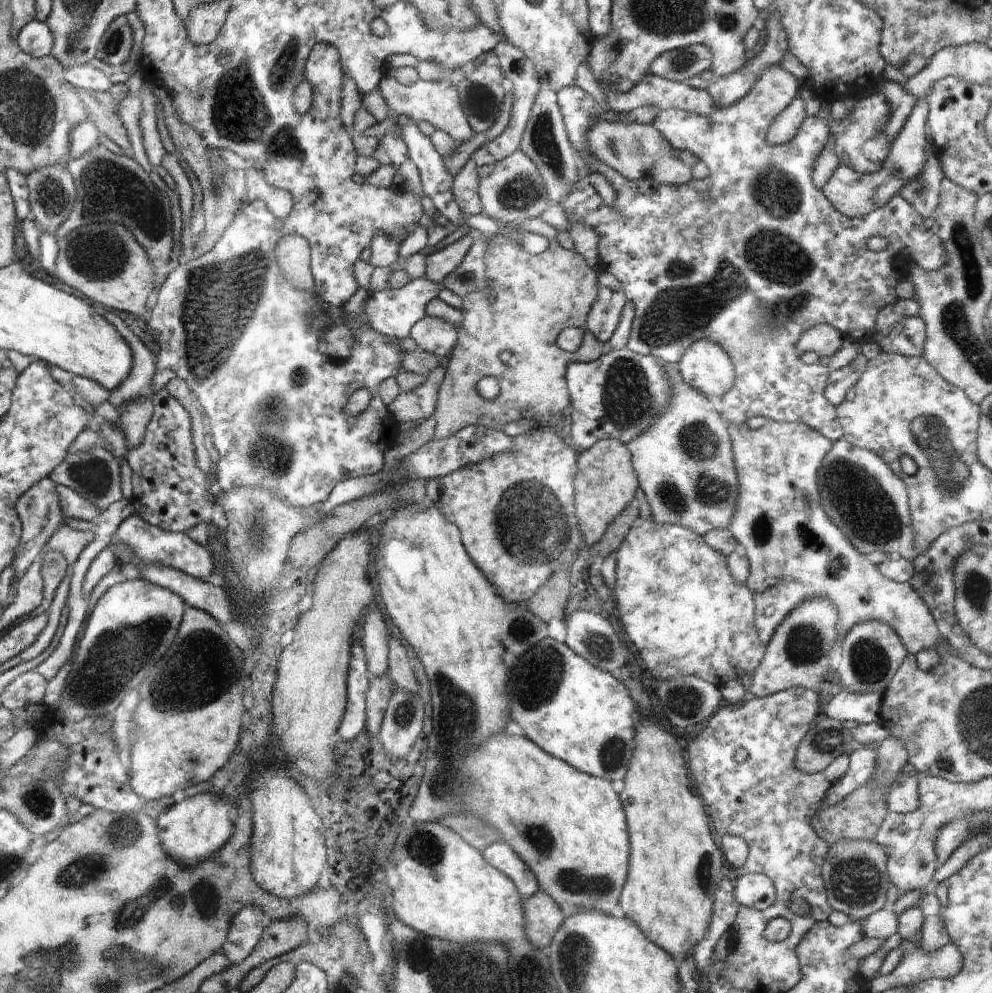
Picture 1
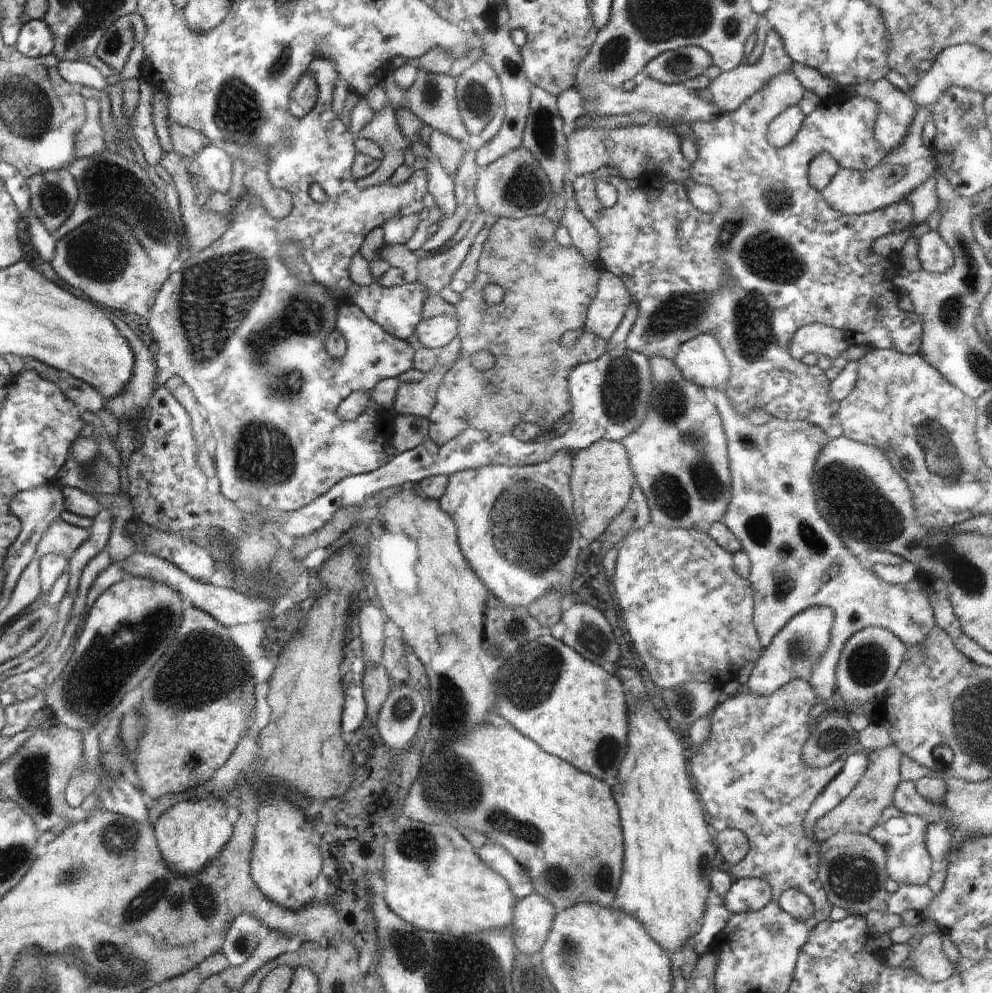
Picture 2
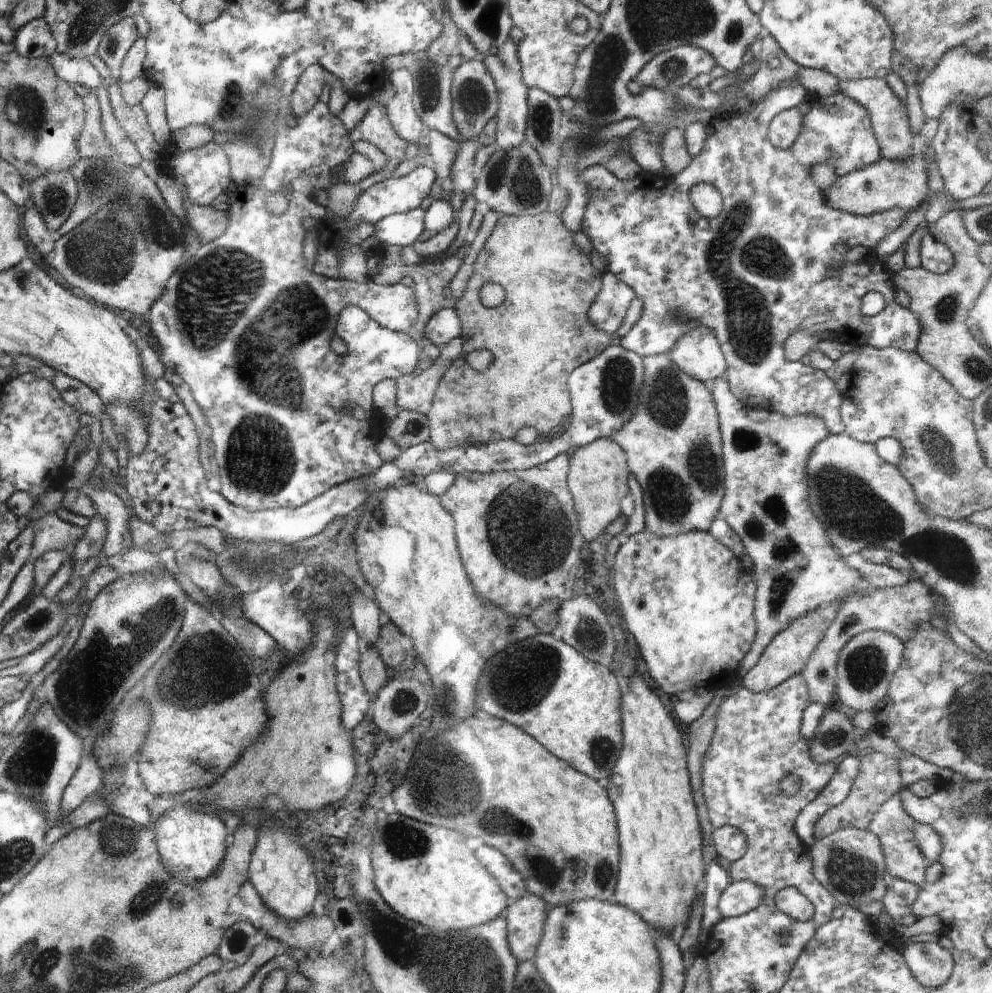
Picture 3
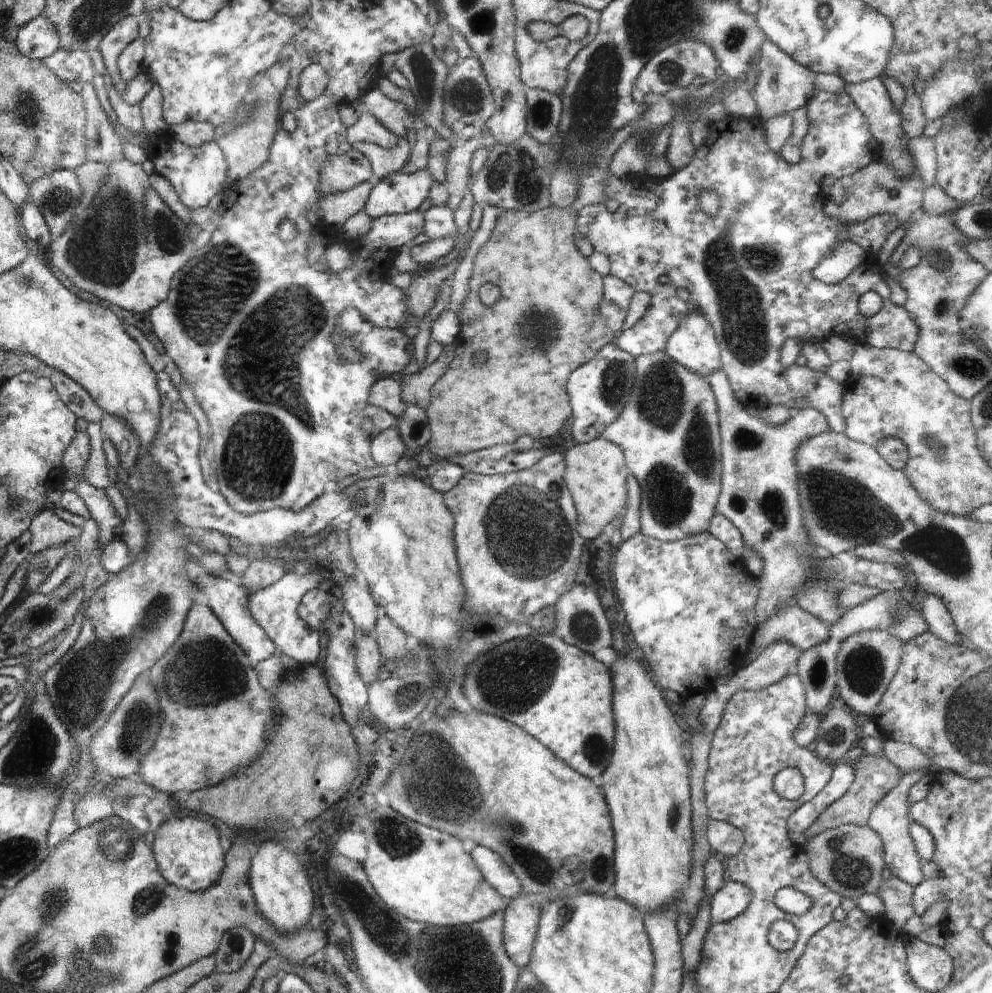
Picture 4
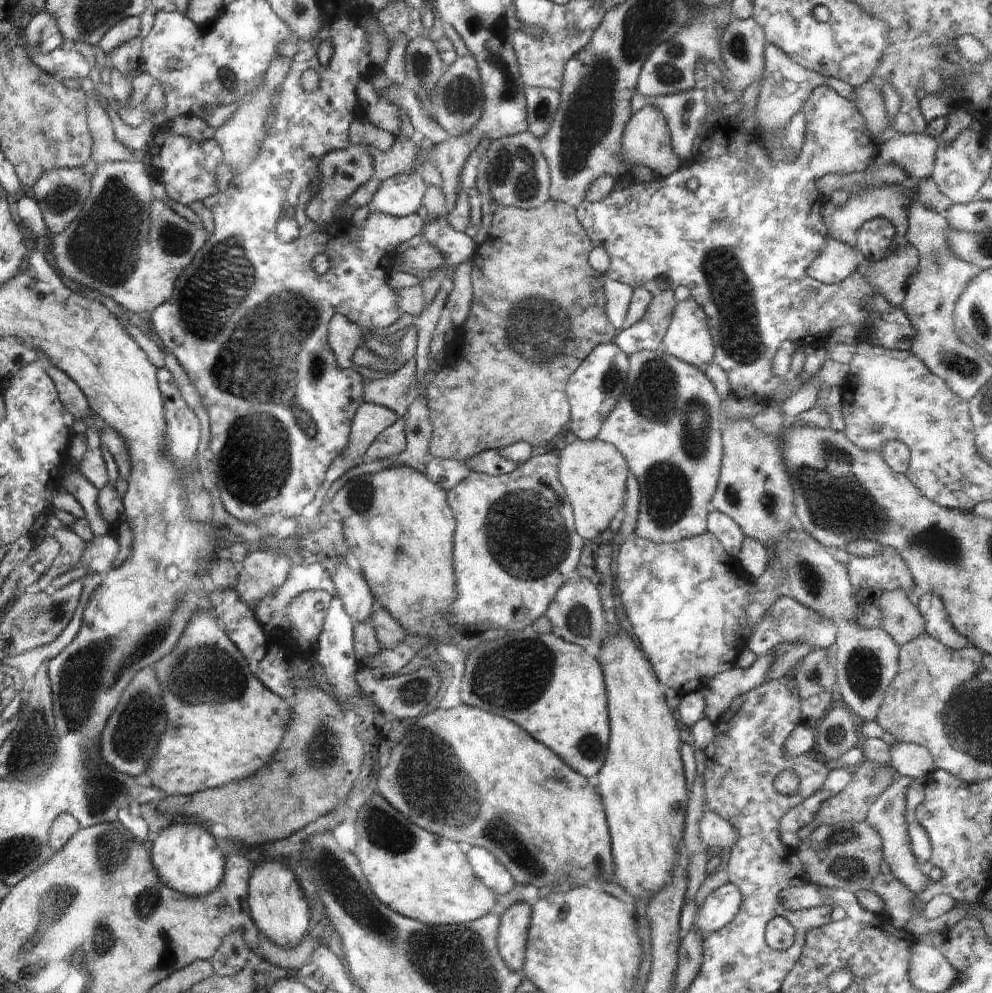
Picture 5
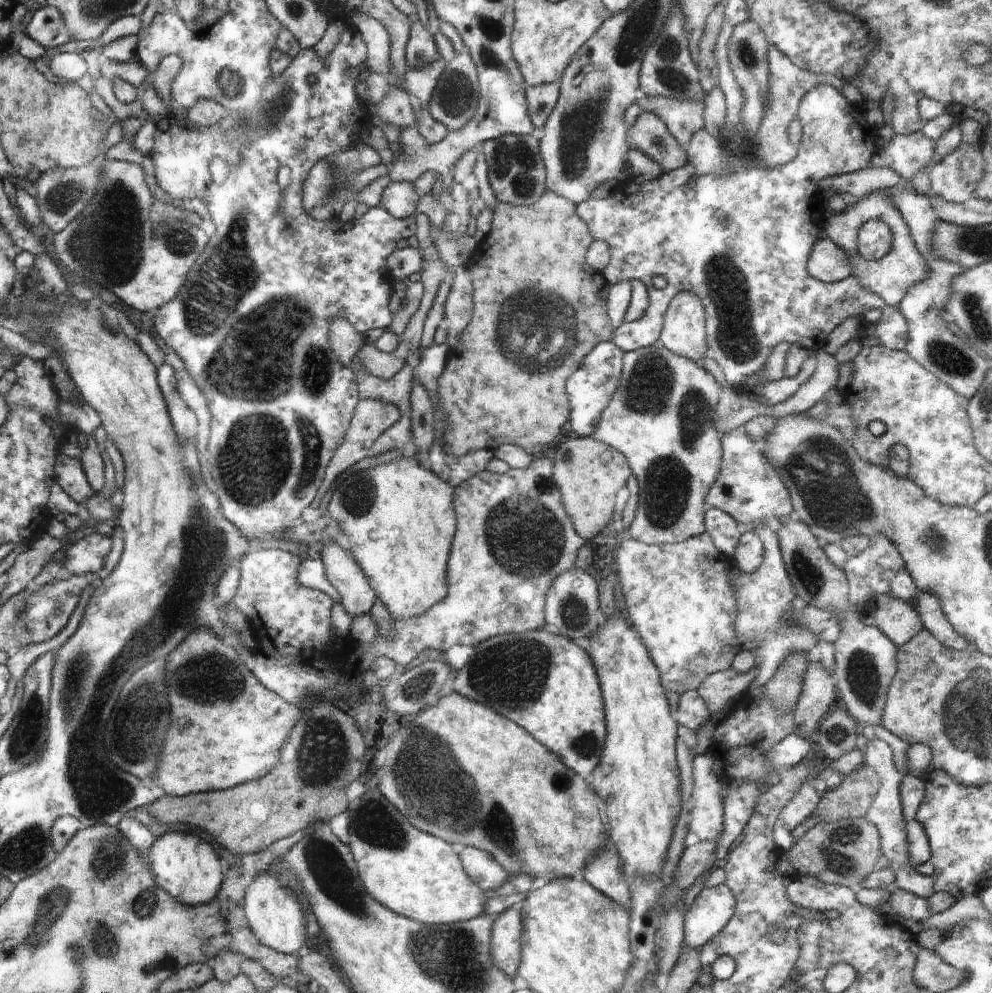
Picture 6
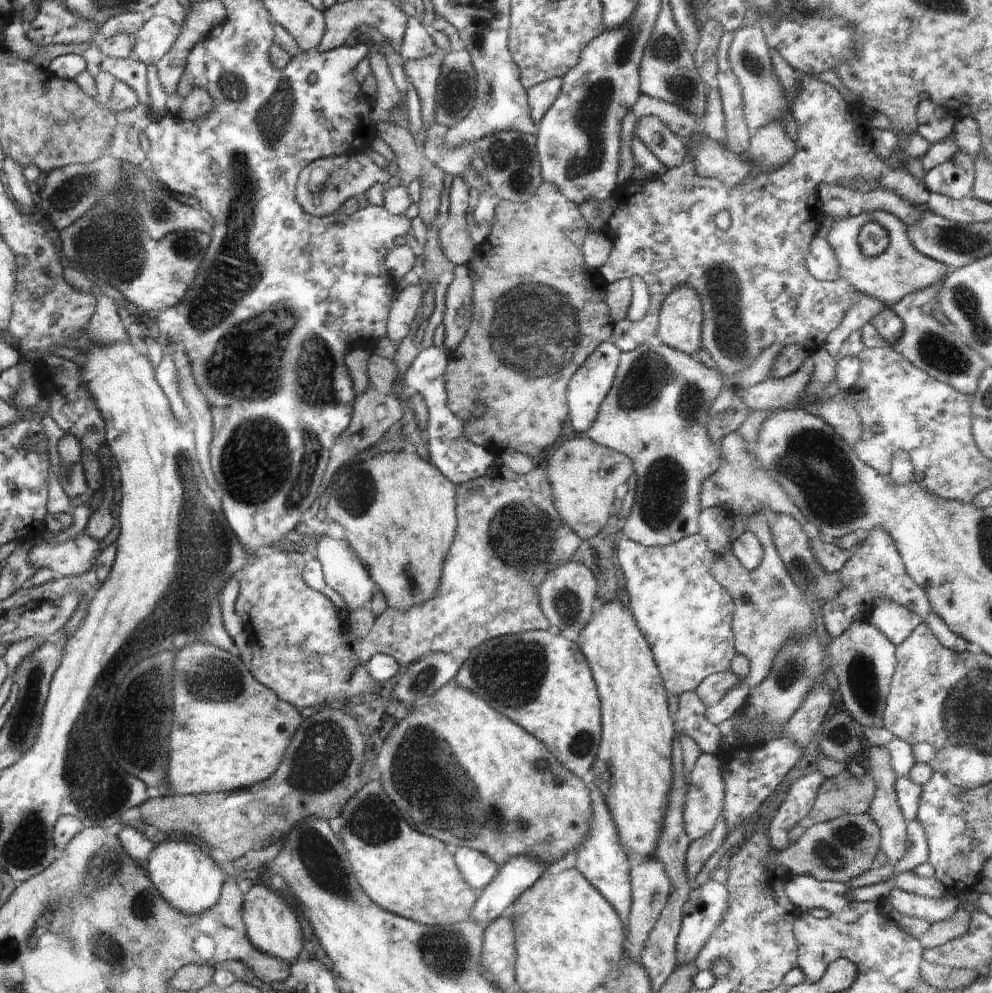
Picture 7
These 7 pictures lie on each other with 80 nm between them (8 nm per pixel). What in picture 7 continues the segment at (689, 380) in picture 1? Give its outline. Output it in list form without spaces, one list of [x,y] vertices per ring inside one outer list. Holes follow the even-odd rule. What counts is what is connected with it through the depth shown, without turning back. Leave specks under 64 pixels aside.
[[[686,283],[674,288],[657,312],[656,335],[665,346],[694,355],[702,346],[701,300]]]

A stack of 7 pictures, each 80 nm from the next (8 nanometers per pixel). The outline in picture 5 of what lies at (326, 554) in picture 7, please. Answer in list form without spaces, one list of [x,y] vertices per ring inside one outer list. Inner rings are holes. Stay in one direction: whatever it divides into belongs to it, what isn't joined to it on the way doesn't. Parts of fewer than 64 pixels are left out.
[[[334,563],[336,573],[332,578],[336,596],[342,601],[346,614],[357,625],[371,624],[373,606],[376,604],[368,583],[363,575],[355,574],[347,564]]]

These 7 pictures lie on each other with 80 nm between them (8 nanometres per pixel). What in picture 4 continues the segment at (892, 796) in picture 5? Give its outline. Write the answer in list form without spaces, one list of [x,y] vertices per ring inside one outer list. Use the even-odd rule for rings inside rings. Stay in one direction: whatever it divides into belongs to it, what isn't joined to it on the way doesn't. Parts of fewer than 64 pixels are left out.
[[[933,763],[923,772],[908,772],[903,774],[902,779],[894,786],[886,796],[876,804],[876,807],[870,812],[867,826],[876,832],[883,843],[884,862],[890,869],[893,876],[900,878],[903,882],[912,887],[919,886],[925,876],[922,873],[922,861],[916,853],[914,842],[910,837],[909,827],[912,821],[909,817],[909,808],[912,804],[923,800],[931,789],[931,773],[943,772]]]

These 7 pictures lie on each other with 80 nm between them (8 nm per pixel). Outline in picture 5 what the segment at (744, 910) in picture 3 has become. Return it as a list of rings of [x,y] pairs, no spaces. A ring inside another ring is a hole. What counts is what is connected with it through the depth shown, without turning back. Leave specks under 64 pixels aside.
[[[734,883],[720,886],[706,898],[702,910],[695,914],[694,925],[706,936],[726,926],[742,906],[743,894]]]

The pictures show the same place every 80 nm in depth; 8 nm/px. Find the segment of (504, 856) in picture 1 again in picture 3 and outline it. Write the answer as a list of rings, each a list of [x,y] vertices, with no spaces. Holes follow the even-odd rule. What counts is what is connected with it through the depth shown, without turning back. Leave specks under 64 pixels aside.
[[[483,845],[474,852],[474,856],[479,864],[482,864],[482,868],[486,868],[490,876],[494,876],[494,880],[500,884],[502,892],[508,896],[509,901],[516,901],[526,894],[524,878],[518,874],[502,852]]]

